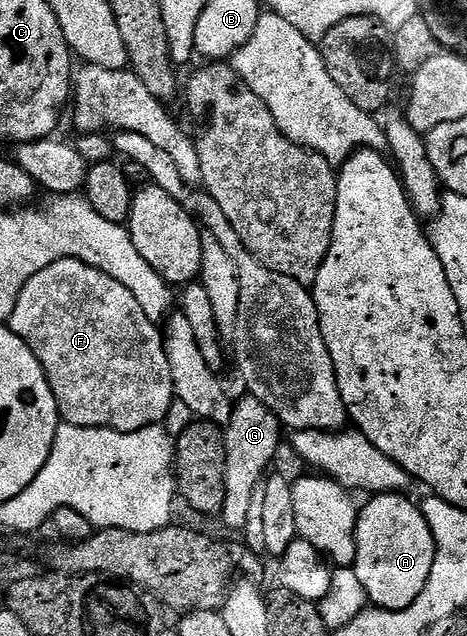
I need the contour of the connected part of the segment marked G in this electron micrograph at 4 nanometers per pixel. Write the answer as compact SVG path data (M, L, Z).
M244 397L240 402L237 400L232 406L228 423L223 426L226 443L226 503L222 520L236 531L243 531L246 527L254 489L265 480L269 472L267 469L271 467L272 461L277 460L282 444L282 422L276 416L275 408L267 400L264 401L256 397Z

